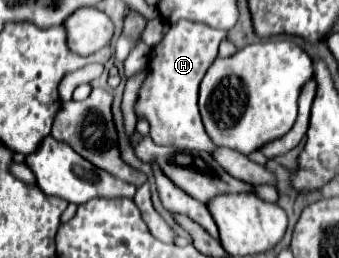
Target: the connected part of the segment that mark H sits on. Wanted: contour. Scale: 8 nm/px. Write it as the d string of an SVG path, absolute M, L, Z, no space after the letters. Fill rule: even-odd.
M178 21L170 23L162 41L150 51L148 73L140 85L134 113L138 119L150 123L150 137L158 145L190 147L212 151L216 145L206 135L198 113L198 85L218 55L218 45L226 37L226 31L206 27L204 23Z

